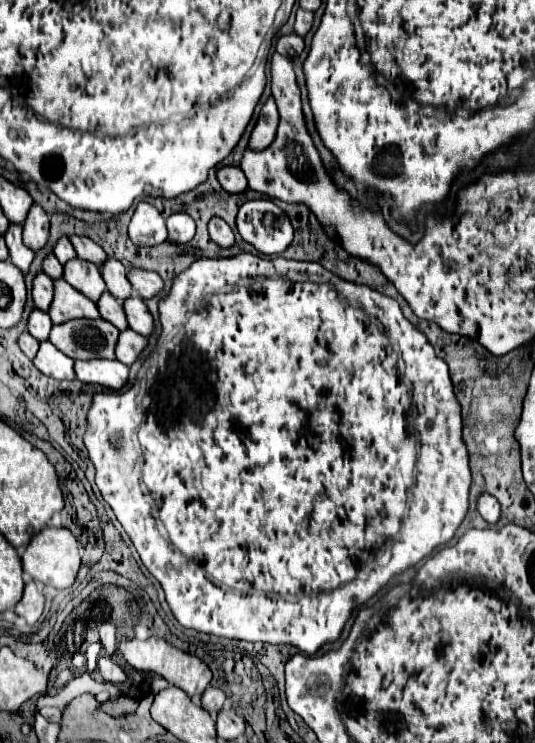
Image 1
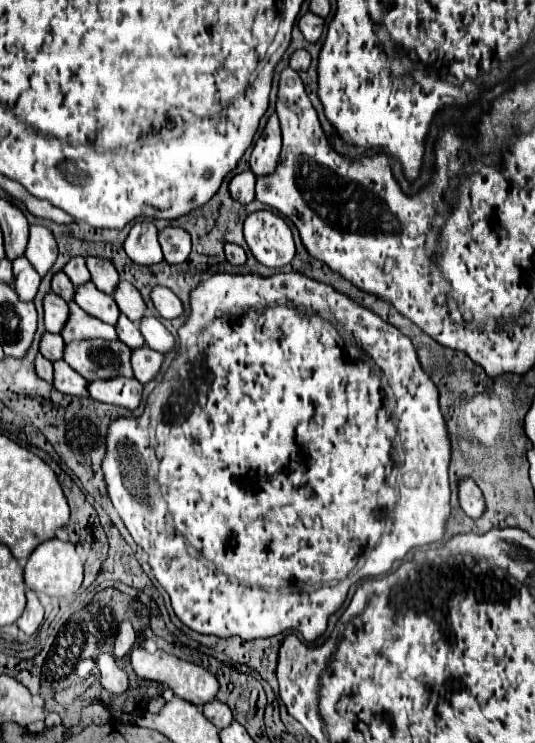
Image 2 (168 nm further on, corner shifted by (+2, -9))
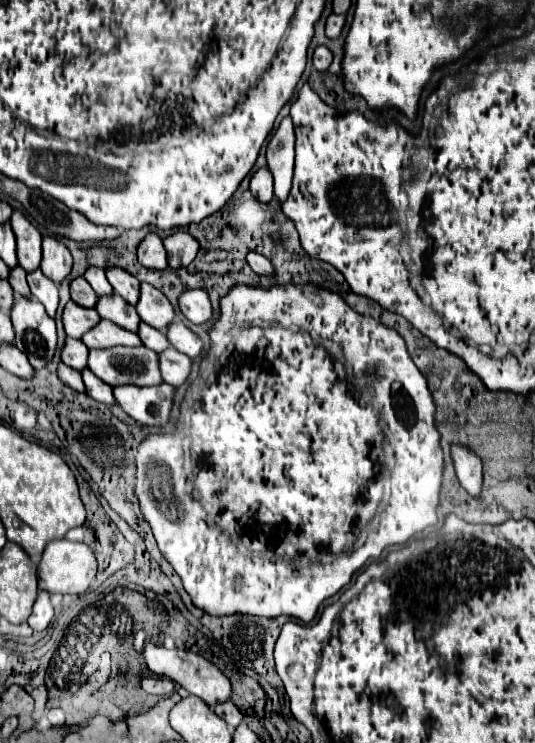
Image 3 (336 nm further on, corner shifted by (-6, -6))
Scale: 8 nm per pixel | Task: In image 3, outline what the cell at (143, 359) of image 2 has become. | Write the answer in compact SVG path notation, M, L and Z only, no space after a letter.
M168 348L168 352L160 352L160 370L164 382L172 386L182 386L192 372L192 358L178 352L176 348Z

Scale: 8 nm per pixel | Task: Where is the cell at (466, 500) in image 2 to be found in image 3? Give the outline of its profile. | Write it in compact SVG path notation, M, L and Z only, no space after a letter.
M452 444L450 446L450 454L452 454L454 470L456 470L456 476L458 476L460 484L466 488L468 494L478 496L480 494L480 486L482 486L482 464L480 464L480 458L476 456L476 452L472 448L462 446L462 444Z

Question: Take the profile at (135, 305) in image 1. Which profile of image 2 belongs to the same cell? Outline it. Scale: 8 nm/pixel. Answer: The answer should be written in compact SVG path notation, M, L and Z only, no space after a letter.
M150 315L142 317L140 323L138 323L138 329L144 337L144 343L148 347L152 347L154 351L168 353L174 347L174 337L170 335L170 331L156 317L150 317Z

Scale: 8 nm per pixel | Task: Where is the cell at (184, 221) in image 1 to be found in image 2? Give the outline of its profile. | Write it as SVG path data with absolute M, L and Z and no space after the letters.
M166 227L160 231L160 245L168 263L182 263L190 255L190 233L182 227Z

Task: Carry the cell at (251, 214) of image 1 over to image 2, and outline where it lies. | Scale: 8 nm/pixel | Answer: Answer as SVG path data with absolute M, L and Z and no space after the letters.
M272 211L250 213L244 221L244 239L252 255L266 267L280 269L294 257L294 239L286 221Z

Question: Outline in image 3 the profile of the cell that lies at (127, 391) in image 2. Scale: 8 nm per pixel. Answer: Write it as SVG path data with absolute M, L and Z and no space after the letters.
M160 384L156 388L136 388L136 386L114 388L114 396L122 406L122 410L130 418L146 426L168 424L174 394L176 390L170 384Z

